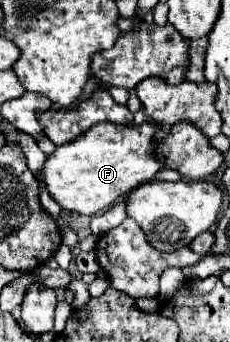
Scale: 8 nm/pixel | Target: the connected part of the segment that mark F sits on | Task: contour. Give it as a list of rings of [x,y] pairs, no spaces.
[[[144,122],[142,126],[98,124],[72,144],[58,146],[46,158],[42,170],[50,196],[62,208],[86,216],[108,210],[118,198],[124,198],[138,184],[152,180],[164,168],[164,160],[158,158],[158,142],[154,140],[158,128],[156,122]]]

